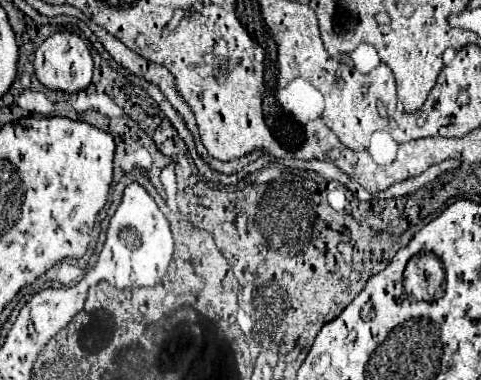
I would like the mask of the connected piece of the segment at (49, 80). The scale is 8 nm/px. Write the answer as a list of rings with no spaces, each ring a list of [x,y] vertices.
[[[57,32],[49,36],[37,48],[33,66],[35,66],[35,76],[49,90],[79,92],[79,90],[85,90],[93,78],[93,58],[89,54],[89,48],[83,44],[83,40],[77,34],[71,34],[71,32]]]

